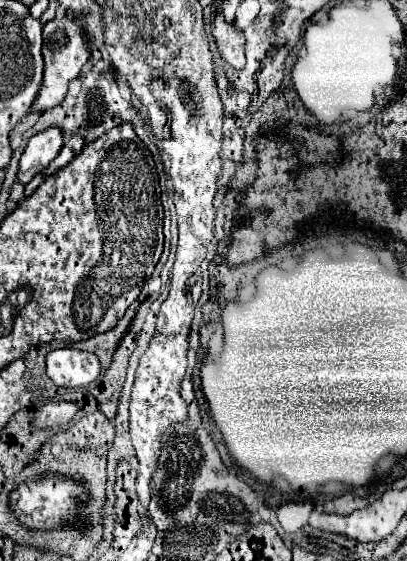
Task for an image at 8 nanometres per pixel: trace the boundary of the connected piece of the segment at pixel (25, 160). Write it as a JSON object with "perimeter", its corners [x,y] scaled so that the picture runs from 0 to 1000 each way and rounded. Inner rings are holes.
{"perimeter":[[[120,226],[81,241],[47,287],[47,323],[71,326],[91,305],[106,305],[150,269],[155,234],[145,226]]]}

